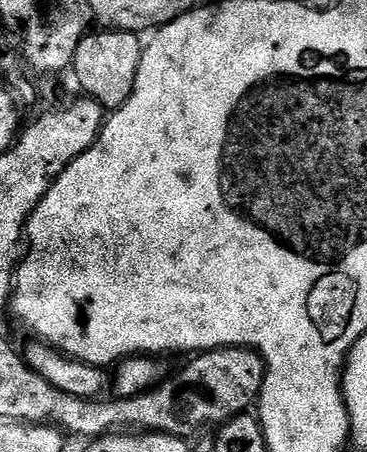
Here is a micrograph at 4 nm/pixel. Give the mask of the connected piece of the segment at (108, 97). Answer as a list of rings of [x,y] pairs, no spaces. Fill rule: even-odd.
[[[105,28],[87,32],[76,48],[72,67],[72,74],[78,77],[78,86],[82,89],[79,91],[100,103],[103,111],[118,110],[136,88],[136,72],[140,72],[143,49],[143,39],[132,32]]]

